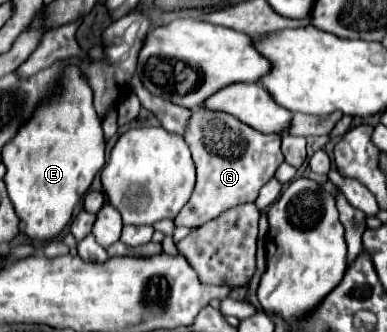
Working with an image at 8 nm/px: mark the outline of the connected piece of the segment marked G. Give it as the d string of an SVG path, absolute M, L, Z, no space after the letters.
M203 104L193 110L183 138L195 162L197 184L189 202L177 214L175 226L197 228L235 206L255 202L259 190L273 178L283 162L279 134L263 134L245 122L239 122L235 116L207 110Z

